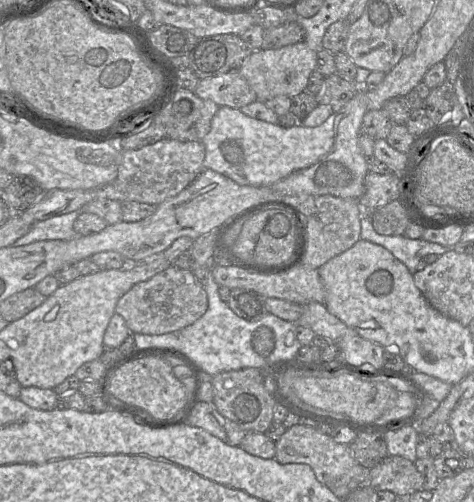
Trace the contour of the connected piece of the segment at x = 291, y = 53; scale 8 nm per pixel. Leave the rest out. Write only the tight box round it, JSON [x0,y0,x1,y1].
[239,41,317,102]

